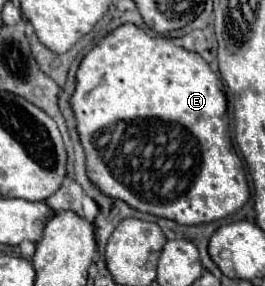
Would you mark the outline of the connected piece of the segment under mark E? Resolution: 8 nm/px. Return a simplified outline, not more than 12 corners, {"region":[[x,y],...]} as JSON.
{"region":[[135,24],[85,54],[87,176],[179,224],[249,186],[223,84]]}

